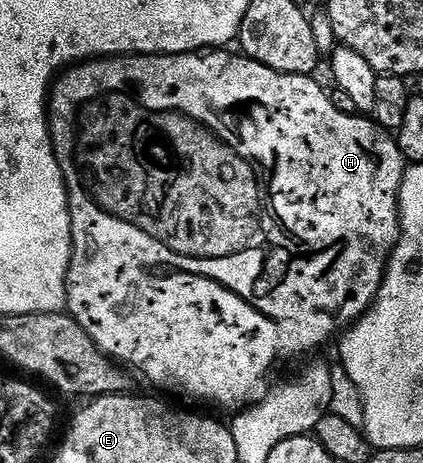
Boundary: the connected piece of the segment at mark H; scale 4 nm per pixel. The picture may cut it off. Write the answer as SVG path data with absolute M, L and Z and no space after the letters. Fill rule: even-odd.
M211 49L206 53L188 53L186 55L120 55L76 63L66 68L54 80L49 94L47 118L51 125L49 146L55 151L55 162L61 165L61 173L67 186L67 200L71 206L71 268L67 278L66 305L66 310L71 318L78 321L81 329L85 329L85 333L89 333L96 349L103 355L132 372L140 371L149 382L155 383L158 381L159 371L184 371L187 374L188 381L191 382L183 387L185 398L196 399L199 403L212 403L215 407L246 409L252 406L260 397L267 394L269 390L267 378L270 377L271 370L274 369L275 362L278 359L299 359L302 355L307 355L310 351L325 346L331 338L334 340L340 332L350 327L375 304L375 298L381 289L383 278L387 272L387 260L390 259L395 243L399 240L399 190L403 180L405 160L399 151L398 142L393 138L392 132L384 131L375 122L374 118L338 112L336 106L333 105L330 94L325 89L323 92L322 85L317 81L318 78L309 75L283 75L279 71L261 65L256 59L247 58L242 53L230 55L229 52L230 50L227 49ZM162 263L167 267L176 267L179 271L188 271L191 275L200 275L203 279L194 279L191 275L171 275L168 279L162 279L159 275L150 275L147 272L147 267L159 267ZM234 294L240 295L249 306L256 307L261 314L268 315L271 319L266 319L263 315L255 315L252 319L242 319L239 316L239 299ZM195 303L199 306L200 313L207 315L207 319L211 323L195 323Z

